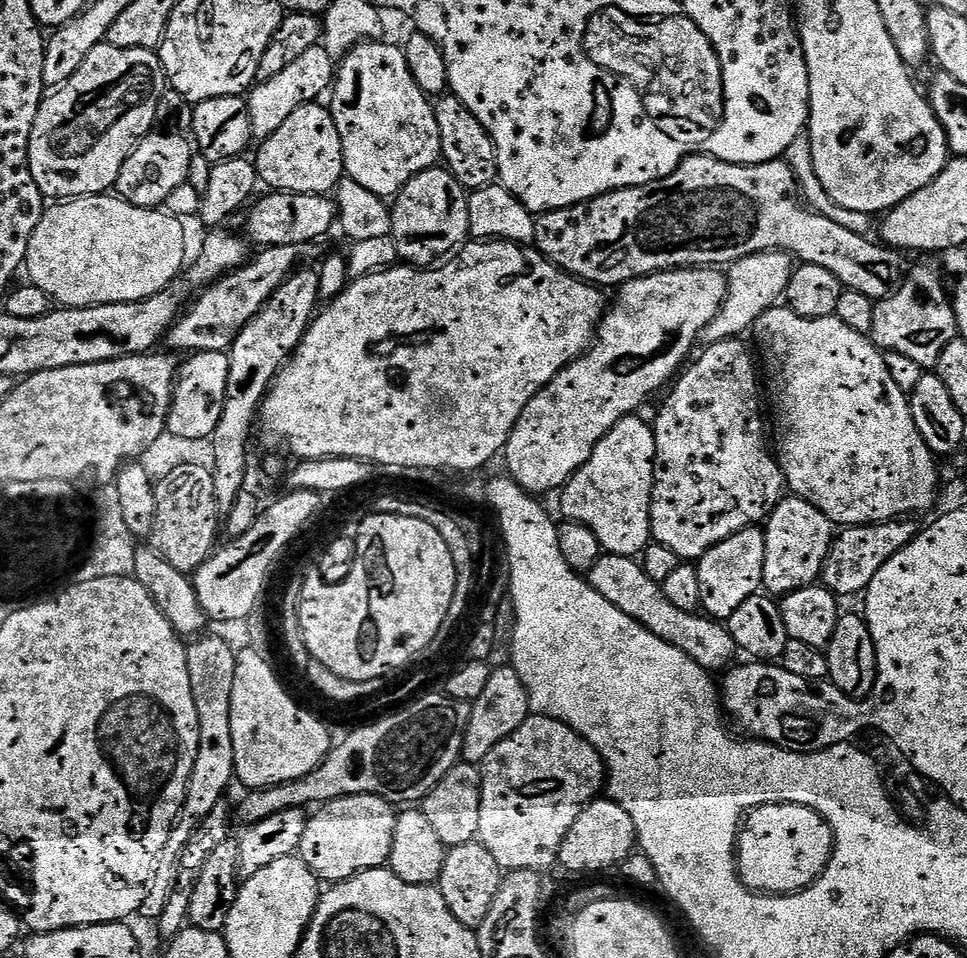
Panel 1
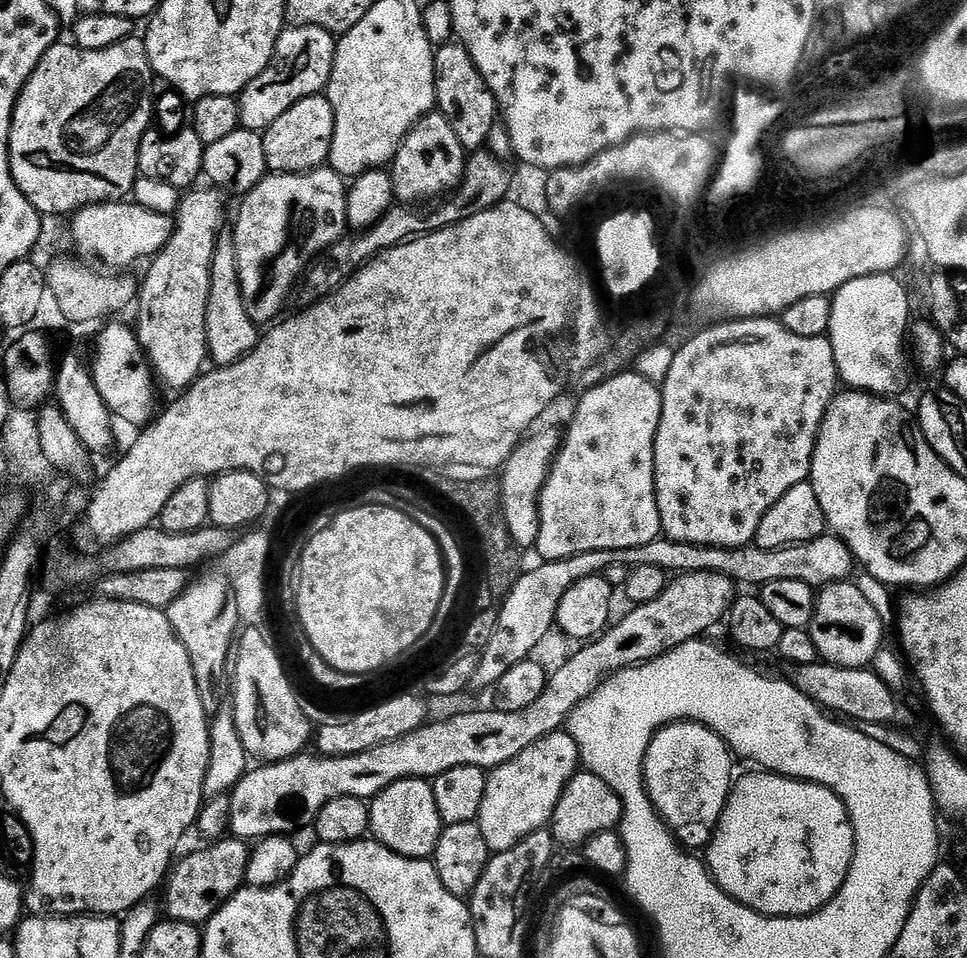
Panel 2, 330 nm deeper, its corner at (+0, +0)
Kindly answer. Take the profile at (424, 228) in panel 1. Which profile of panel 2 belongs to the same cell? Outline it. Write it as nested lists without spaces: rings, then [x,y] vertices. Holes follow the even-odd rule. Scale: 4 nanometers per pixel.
[[[433,110],[409,130],[408,137],[392,159],[390,175],[394,197],[404,206],[418,206],[416,204],[432,200],[435,196],[447,197],[459,188],[465,163],[466,150],[462,142],[458,142],[458,134],[454,134],[450,122],[446,122],[439,111]]]

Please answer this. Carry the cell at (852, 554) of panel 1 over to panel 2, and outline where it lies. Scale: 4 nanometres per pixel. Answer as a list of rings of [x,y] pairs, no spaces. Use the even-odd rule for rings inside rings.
[[[825,534],[809,544],[795,544],[778,550],[762,550],[755,546],[743,548],[703,548],[697,544],[680,544],[677,540],[657,538],[646,546],[634,546],[626,550],[616,550],[616,556],[608,560],[632,560],[629,569],[638,566],[658,566],[669,574],[686,572],[720,572],[729,576],[737,585],[756,584],[763,586],[770,582],[797,580],[806,582],[814,590],[823,590],[830,584],[842,584],[849,579],[854,569],[852,551],[838,536]]]

